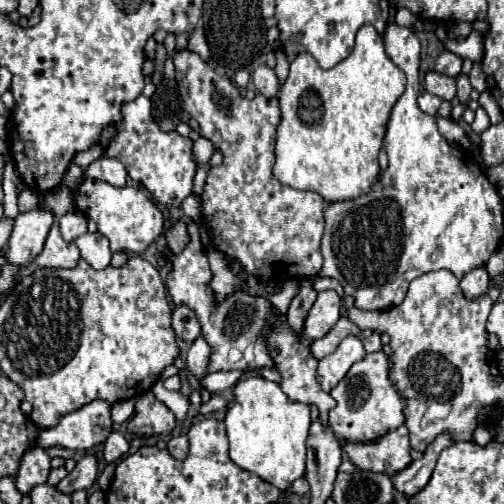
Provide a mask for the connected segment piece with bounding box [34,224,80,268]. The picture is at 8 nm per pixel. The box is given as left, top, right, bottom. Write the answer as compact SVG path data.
M54 224L46 238L44 250L38 254L34 264L38 268L74 268L78 260L80 260L80 250L78 250L76 242L68 244L60 236L58 224Z

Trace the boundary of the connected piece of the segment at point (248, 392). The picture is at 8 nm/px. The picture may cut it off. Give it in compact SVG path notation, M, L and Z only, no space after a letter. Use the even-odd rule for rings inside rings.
M260 376L240 380L234 386L234 400L228 406L224 424L230 440L230 458L240 468L258 474L282 492L290 492L292 482L304 476L310 410L300 402L288 400L276 382Z

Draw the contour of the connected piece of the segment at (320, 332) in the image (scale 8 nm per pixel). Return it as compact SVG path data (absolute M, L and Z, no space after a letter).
M334 290L318 292L318 300L306 314L304 320L304 336L310 340L318 340L328 334L330 328L340 318L340 296Z

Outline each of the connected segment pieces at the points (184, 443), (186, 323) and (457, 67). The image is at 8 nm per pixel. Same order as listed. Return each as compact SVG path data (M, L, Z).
M174 436L168 442L168 452L176 460L184 460L188 456L188 438L186 436Z
M178 306L172 312L172 330L184 342L194 342L200 336L200 322L192 308Z
M444 50L444 52L438 56L434 70L440 72L440 74L446 74L446 76L456 78L456 76L460 74L460 70L462 70L462 58L460 58L458 54L450 52L450 50Z

